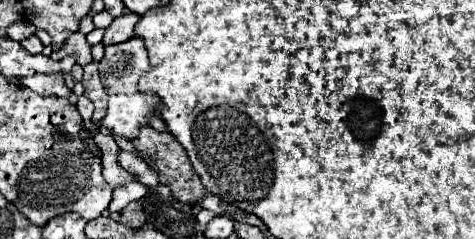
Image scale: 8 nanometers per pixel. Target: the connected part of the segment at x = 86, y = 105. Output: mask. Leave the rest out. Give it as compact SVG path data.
M78 97L78 105L76 105L76 109L78 109L78 113L80 113L80 117L82 117L82 121L84 121L84 129L86 131L90 131L92 135L98 131L98 125L94 125L92 123L92 111L94 111L94 105L92 105L92 101L88 99L88 97Z

